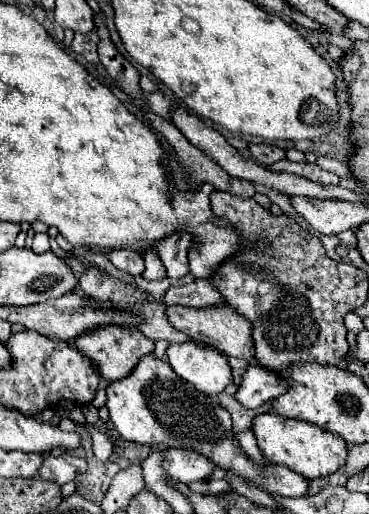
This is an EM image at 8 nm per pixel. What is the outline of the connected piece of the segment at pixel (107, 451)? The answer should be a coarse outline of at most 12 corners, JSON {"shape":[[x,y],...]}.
{"shape":[[90,424],[94,454],[102,462],[112,460],[114,448],[108,436]]}

